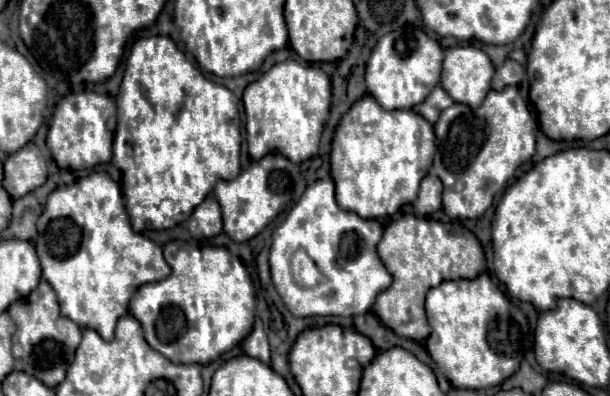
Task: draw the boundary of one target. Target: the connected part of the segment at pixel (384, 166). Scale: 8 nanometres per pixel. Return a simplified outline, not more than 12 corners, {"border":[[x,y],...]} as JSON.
{"border":[[362,96],[340,120],[340,208],[394,216],[418,196],[434,128]]}

